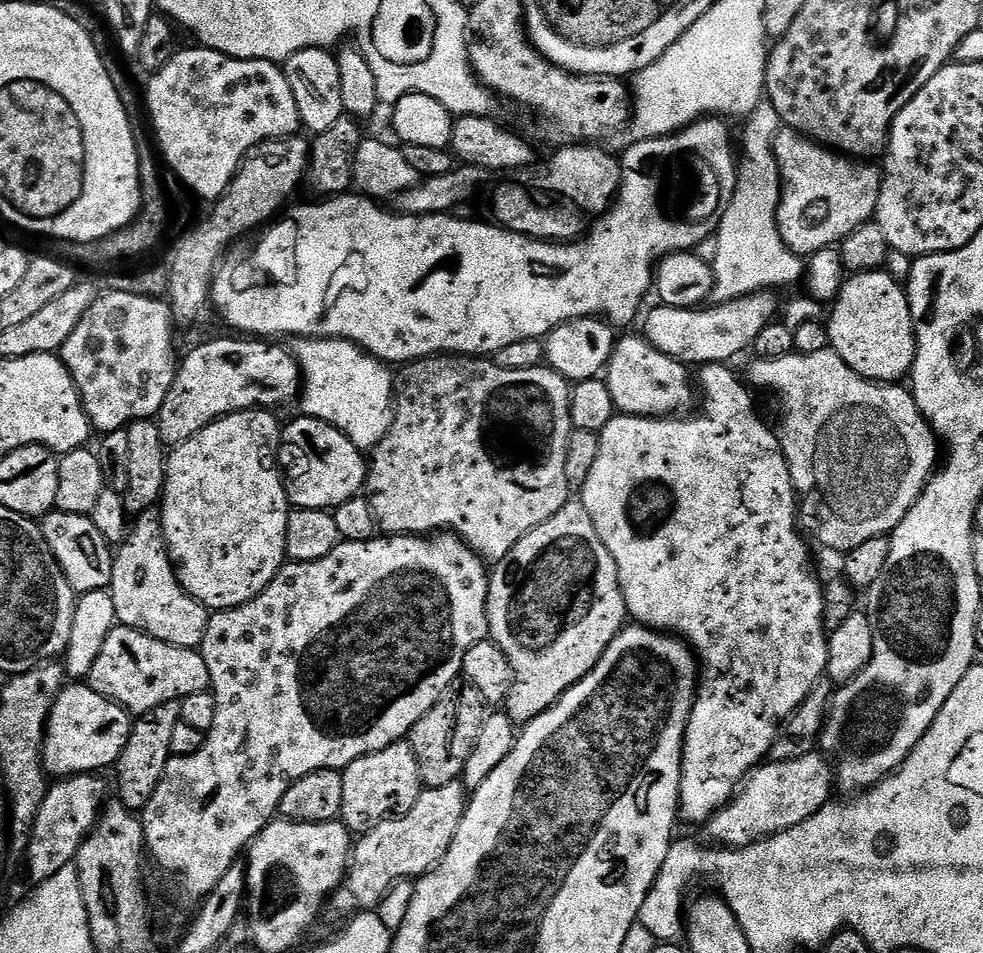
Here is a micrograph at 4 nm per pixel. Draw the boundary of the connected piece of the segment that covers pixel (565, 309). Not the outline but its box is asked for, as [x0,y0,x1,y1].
[212,118,732,366]

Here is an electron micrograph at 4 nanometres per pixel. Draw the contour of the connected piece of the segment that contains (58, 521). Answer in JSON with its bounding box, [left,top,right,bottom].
[42,510,114,594]

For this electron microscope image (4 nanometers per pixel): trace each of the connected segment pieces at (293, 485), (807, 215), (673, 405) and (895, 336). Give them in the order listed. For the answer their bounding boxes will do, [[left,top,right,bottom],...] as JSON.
[[278,416,368,510],[774,126,882,258],[606,335,694,418],[826,270,916,384]]

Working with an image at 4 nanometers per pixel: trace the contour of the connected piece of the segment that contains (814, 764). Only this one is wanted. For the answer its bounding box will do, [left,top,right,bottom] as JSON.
[706,751,834,848]

